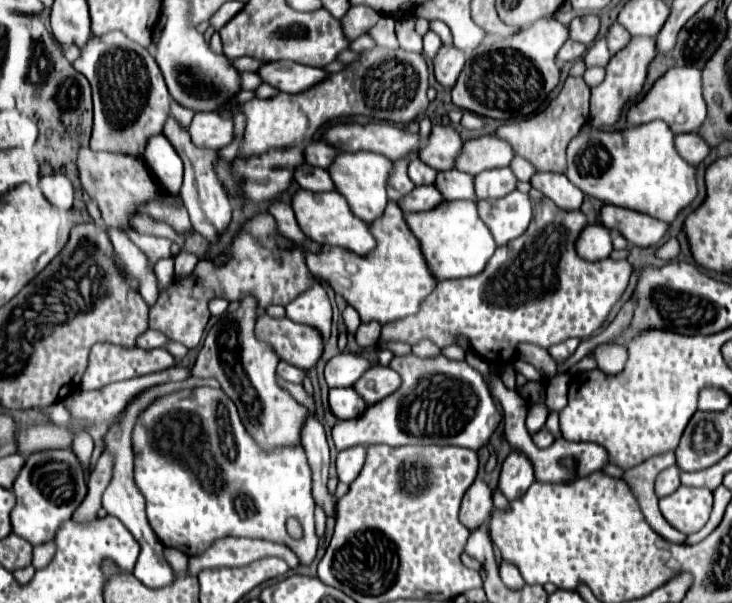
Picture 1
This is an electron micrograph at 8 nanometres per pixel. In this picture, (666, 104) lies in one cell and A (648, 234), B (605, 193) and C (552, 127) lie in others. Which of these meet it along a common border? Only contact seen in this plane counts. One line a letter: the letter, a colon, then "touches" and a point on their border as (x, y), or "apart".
A: apart
B: touches (652, 121)
C: apart

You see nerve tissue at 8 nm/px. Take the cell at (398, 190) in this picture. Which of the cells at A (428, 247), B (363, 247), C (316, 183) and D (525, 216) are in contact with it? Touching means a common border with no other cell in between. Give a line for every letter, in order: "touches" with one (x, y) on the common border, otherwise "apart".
A: apart
B: apart
C: apart
D: apart

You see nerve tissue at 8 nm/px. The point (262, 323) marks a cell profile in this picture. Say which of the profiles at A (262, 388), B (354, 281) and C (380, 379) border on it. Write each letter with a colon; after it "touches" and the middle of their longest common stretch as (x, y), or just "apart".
A: touches (264, 341)
B: apart
C: apart

